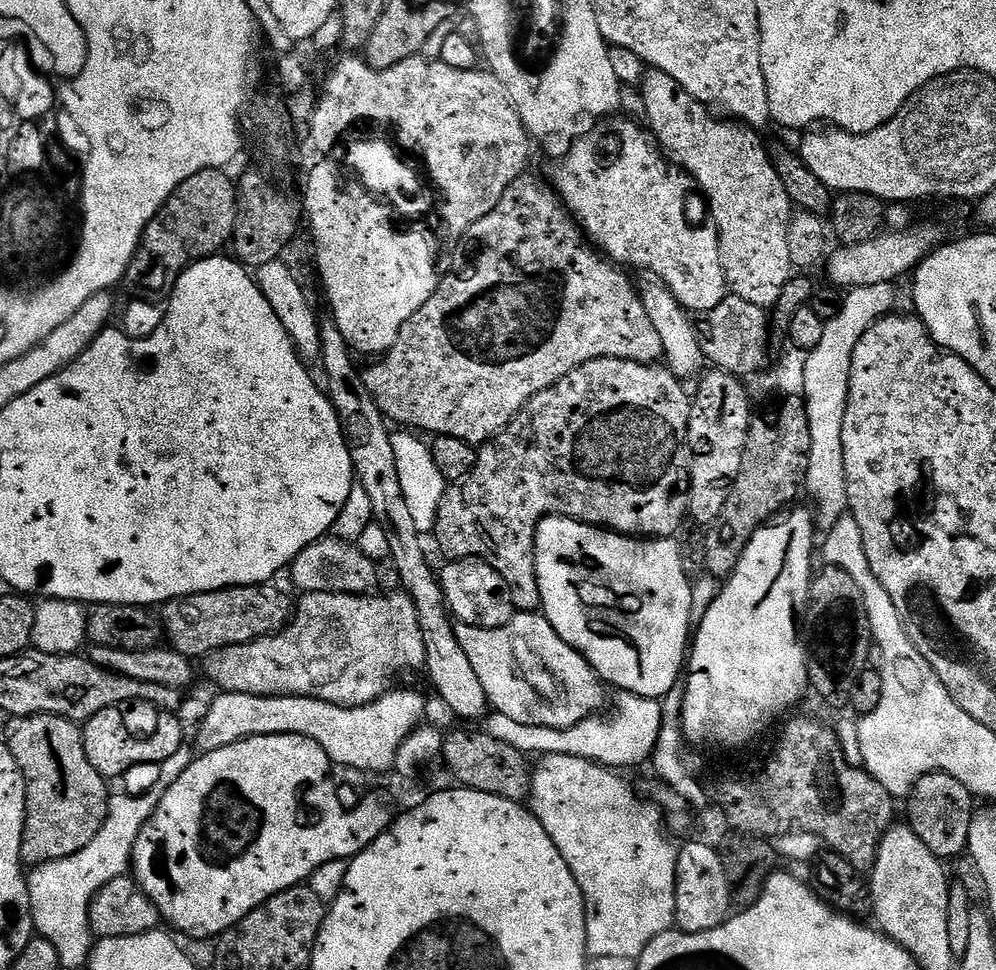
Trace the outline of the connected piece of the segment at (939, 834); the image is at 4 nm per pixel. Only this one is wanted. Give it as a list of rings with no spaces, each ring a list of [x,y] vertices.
[[[932,772],[912,787],[911,796],[907,797],[907,823],[916,831],[918,838],[930,846],[935,856],[964,856],[968,847],[970,822],[974,811],[974,797],[971,792],[958,782],[958,778],[950,778],[945,772]]]

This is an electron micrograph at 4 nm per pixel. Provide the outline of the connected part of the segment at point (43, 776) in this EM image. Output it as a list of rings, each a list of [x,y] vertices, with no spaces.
[[[13,716],[7,721],[8,749],[10,754],[14,754],[24,781],[28,783],[28,819],[24,822],[24,841],[20,847],[20,859],[28,866],[70,858],[85,848],[89,841],[86,835],[88,824],[64,824],[62,812],[58,812],[58,792],[54,792],[54,786],[58,788],[58,770],[48,754],[46,730],[50,728],[46,726],[60,726],[66,721],[68,719],[64,716]]]

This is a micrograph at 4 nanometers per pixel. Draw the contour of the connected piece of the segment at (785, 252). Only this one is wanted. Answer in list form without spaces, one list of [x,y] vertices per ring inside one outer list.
[[[657,70],[649,73],[644,80],[647,127],[661,149],[673,161],[680,160],[681,166],[704,191],[712,211],[711,223],[720,237],[720,256],[724,260],[729,289],[738,298],[754,302],[754,306],[775,309],[782,298],[782,290],[794,275],[788,237],[794,205],[786,194],[779,167],[774,160],[772,164],[753,129],[732,122],[718,124],[717,117],[706,105],[677,88],[674,78]]]

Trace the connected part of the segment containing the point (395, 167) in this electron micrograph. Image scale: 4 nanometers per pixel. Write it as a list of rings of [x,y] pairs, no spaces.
[[[358,140],[351,144],[346,158],[349,166],[363,181],[363,189],[373,197],[385,200],[394,212],[396,210],[404,218],[416,218],[431,211],[433,213],[436,208],[435,195],[430,195],[425,179],[418,177],[412,168],[414,166],[406,164],[402,159],[395,145],[384,140]]]

